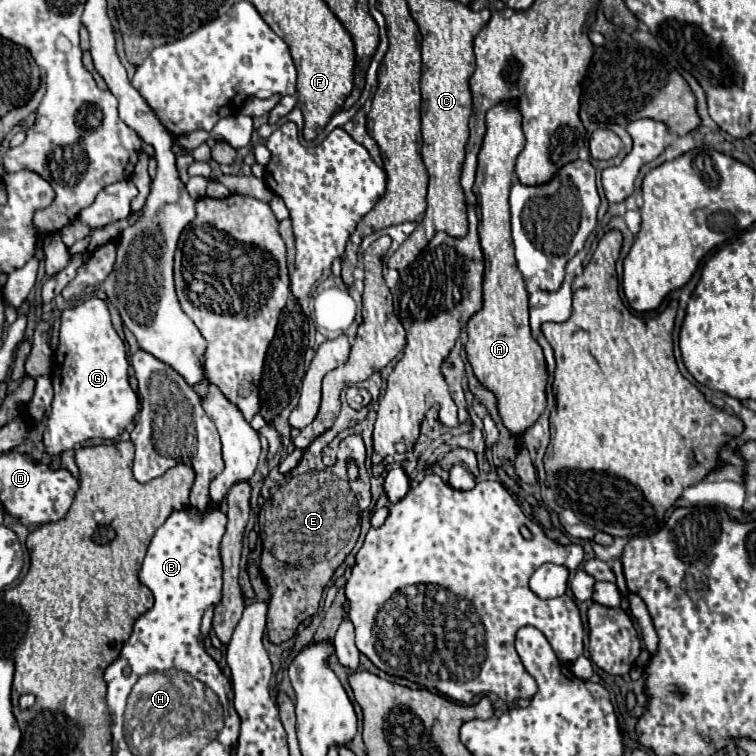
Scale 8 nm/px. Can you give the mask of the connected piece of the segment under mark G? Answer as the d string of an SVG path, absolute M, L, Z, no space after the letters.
M91 297L77 307L67 307L61 313L59 347L53 355L53 409L43 435L49 453L57 455L91 437L117 439L125 425L139 411L137 395L129 387L127 351L121 337L115 333L109 317L109 307L103 299Z

